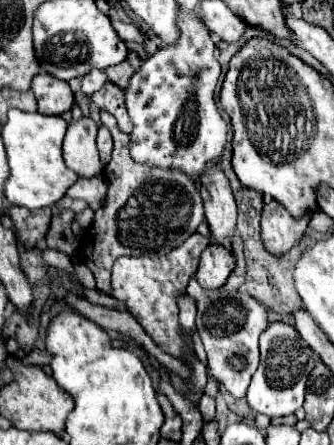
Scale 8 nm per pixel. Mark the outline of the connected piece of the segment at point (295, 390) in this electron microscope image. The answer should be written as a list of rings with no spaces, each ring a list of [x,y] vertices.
[[[279,321],[271,323],[261,335],[261,363],[247,391],[249,407],[255,413],[267,415],[269,419],[295,413],[305,401],[305,385],[311,369],[313,369],[311,347],[301,339],[297,329]]]

